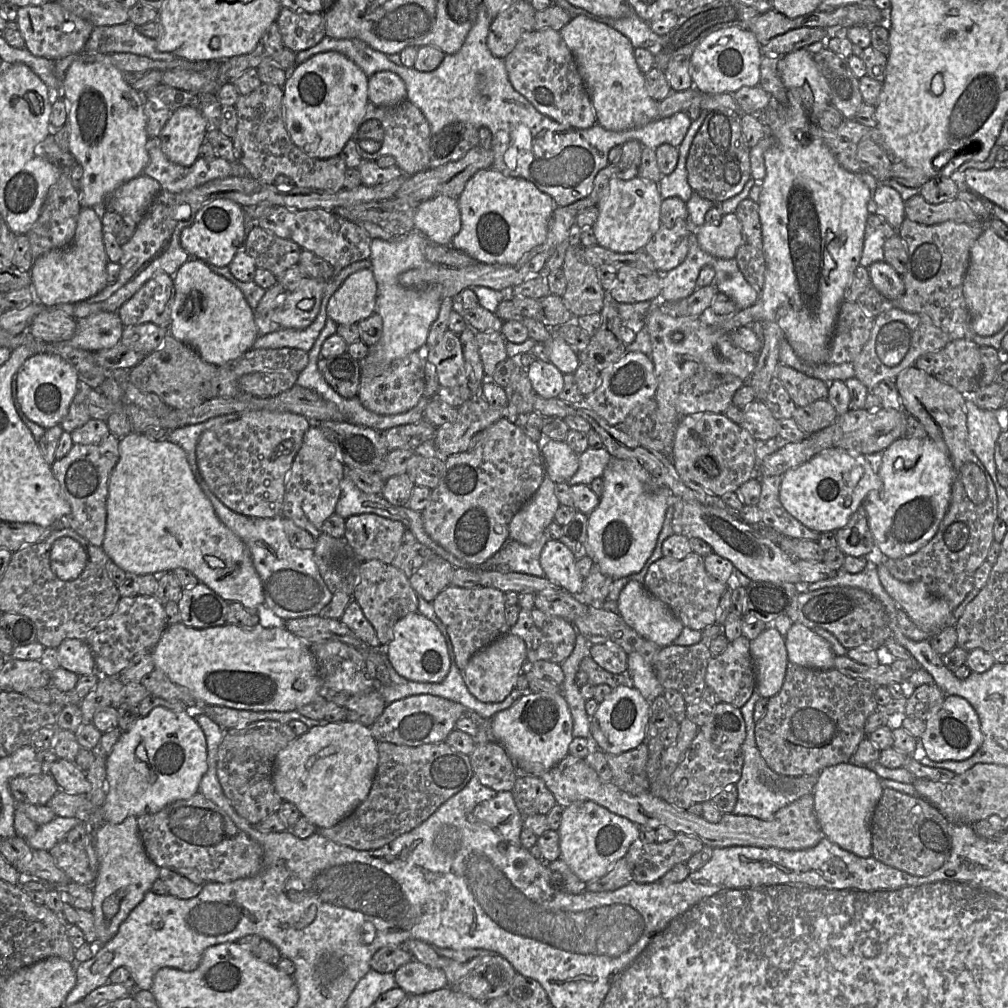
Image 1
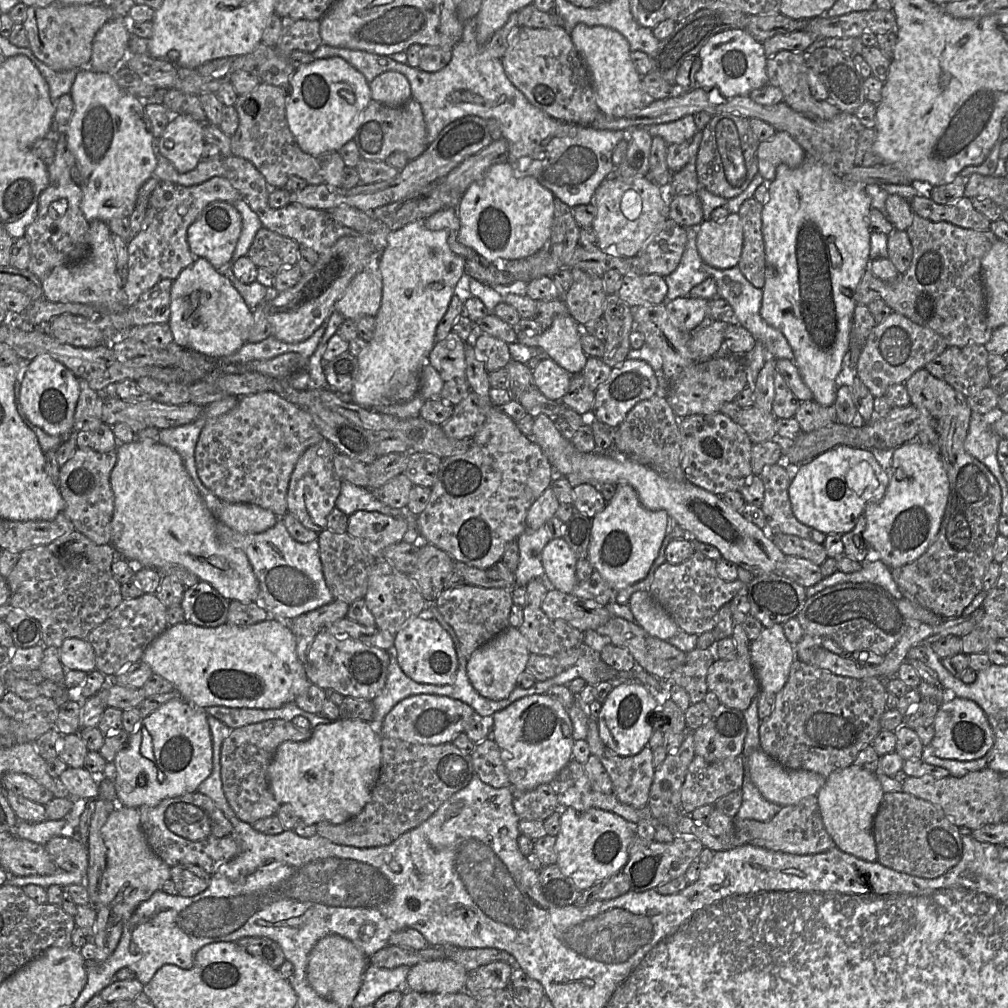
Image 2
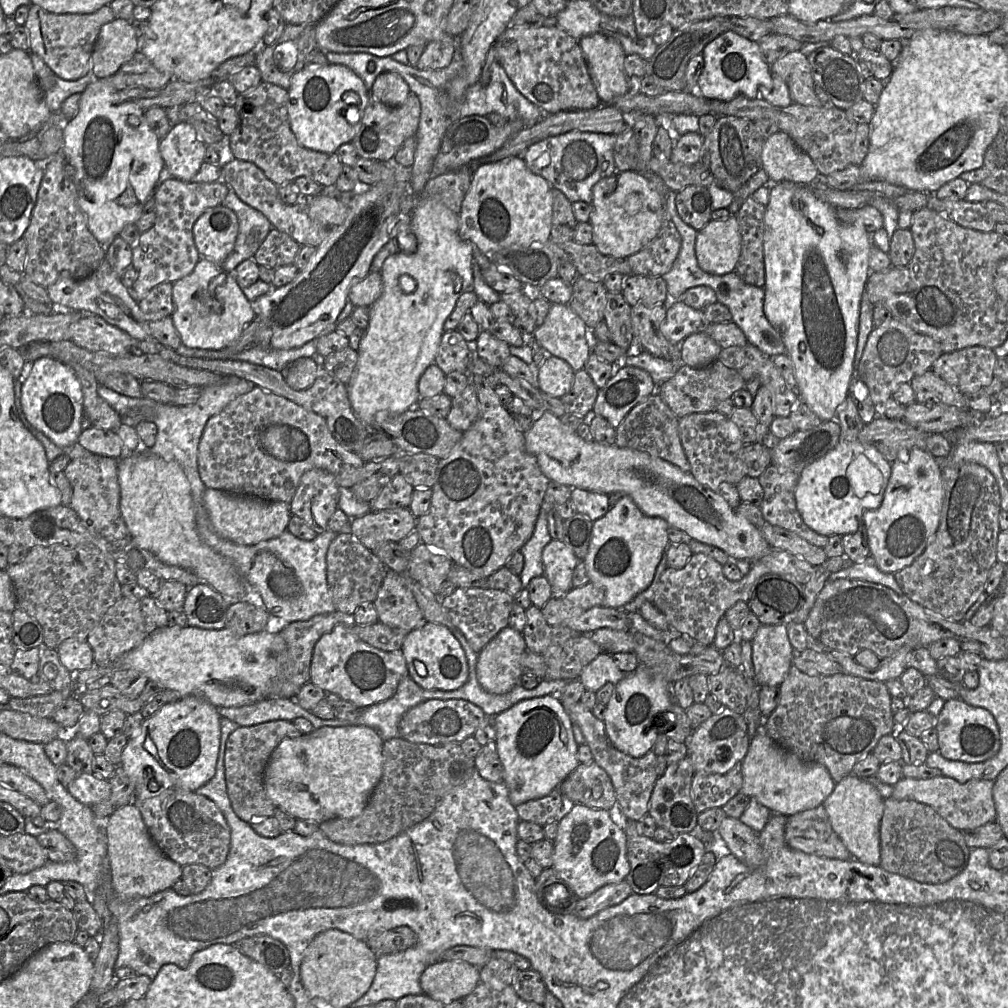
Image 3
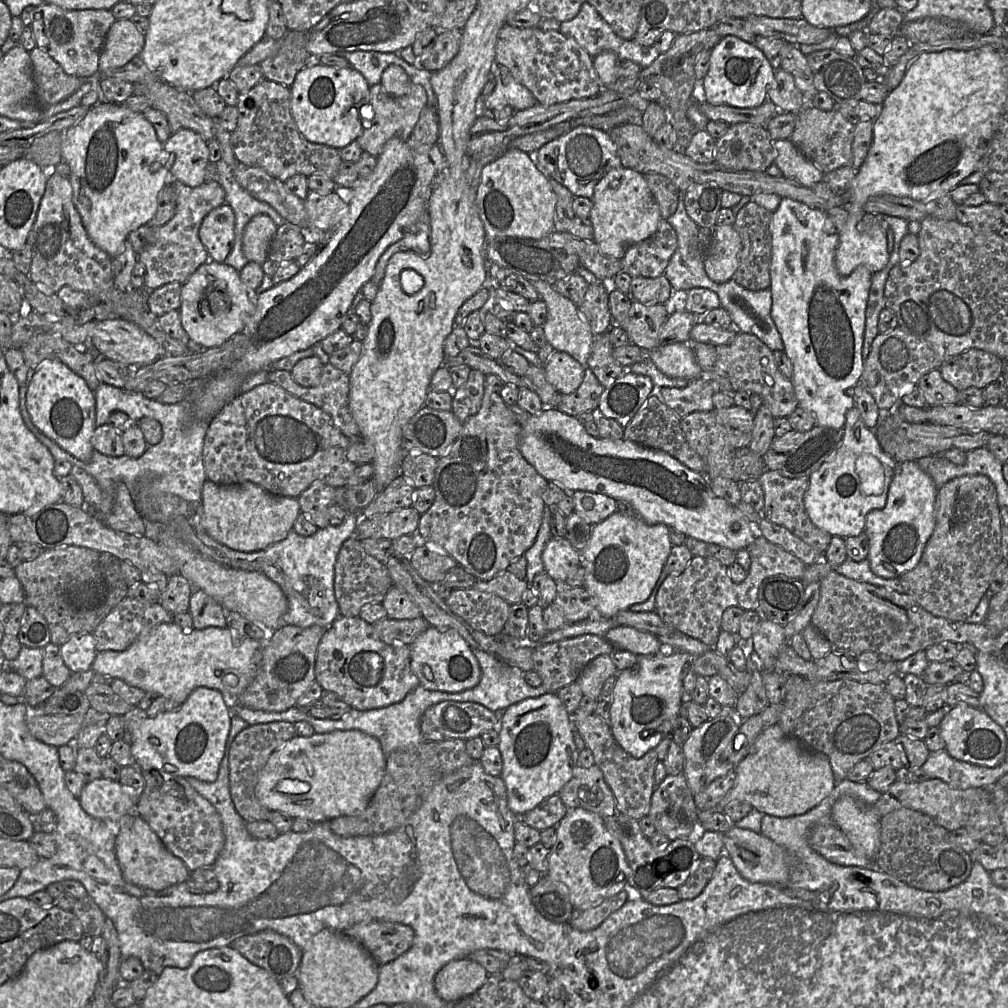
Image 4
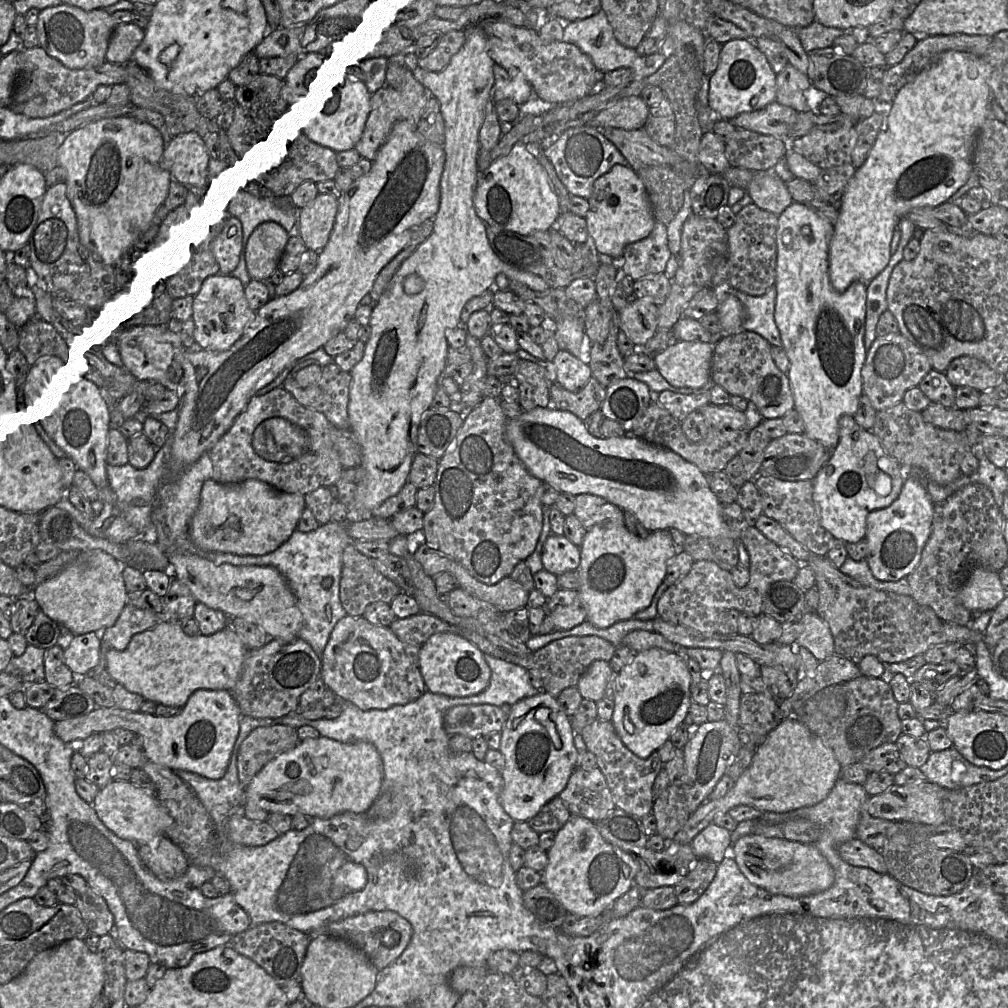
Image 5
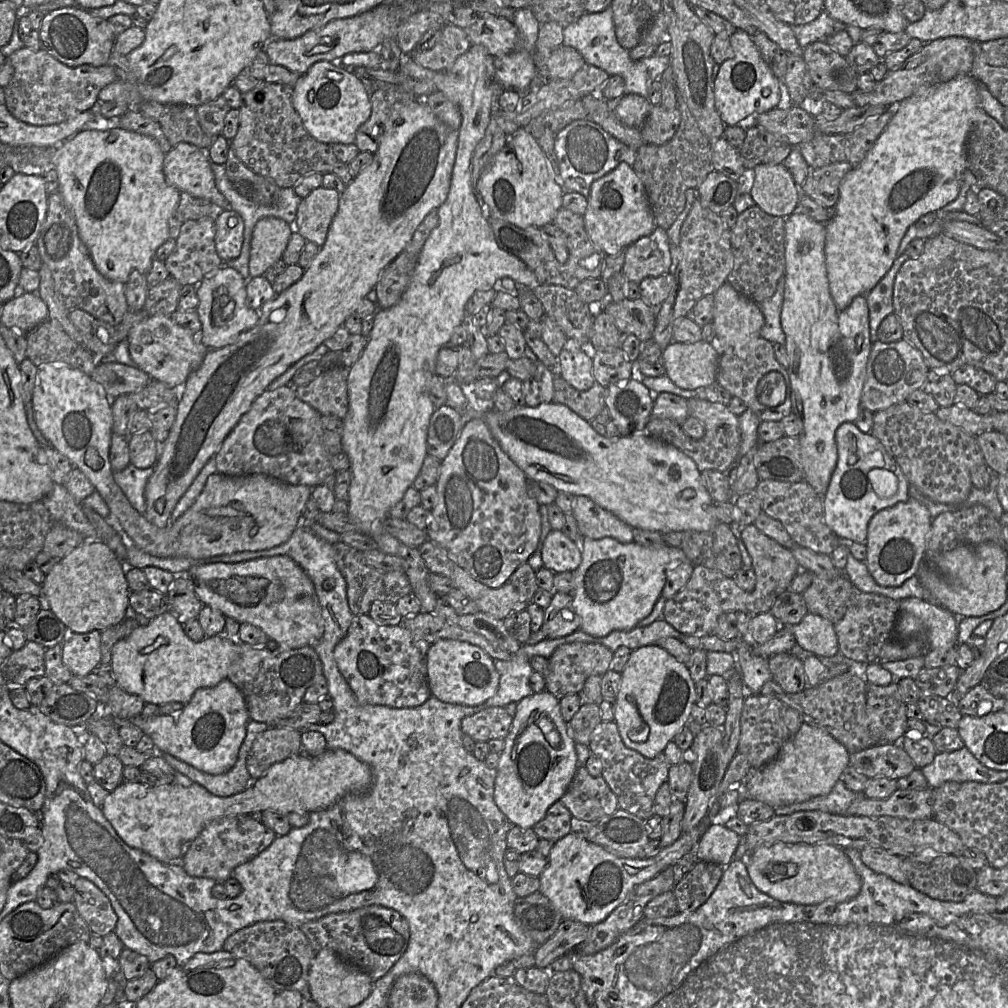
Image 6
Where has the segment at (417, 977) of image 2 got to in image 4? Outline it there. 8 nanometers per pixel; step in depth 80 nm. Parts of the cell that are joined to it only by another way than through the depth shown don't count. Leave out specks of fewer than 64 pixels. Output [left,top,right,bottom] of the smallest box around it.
[434,958,489,1003]

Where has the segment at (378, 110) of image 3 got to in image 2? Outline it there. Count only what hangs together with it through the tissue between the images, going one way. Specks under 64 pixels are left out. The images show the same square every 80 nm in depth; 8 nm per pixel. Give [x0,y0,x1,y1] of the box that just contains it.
[353,98,427,162]

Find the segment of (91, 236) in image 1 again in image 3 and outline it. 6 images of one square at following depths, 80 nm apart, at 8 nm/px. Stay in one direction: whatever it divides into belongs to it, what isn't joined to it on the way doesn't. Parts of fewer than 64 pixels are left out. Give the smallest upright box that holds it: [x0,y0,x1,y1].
[46,258,158,342]

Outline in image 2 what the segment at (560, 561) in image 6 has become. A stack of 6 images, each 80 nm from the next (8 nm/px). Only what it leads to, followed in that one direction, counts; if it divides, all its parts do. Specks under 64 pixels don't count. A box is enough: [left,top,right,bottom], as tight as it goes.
[541,538,578,593]

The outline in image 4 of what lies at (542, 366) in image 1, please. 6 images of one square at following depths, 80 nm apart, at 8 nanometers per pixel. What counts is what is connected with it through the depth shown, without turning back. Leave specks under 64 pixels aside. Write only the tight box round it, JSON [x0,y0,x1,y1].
[544,351,585,394]

